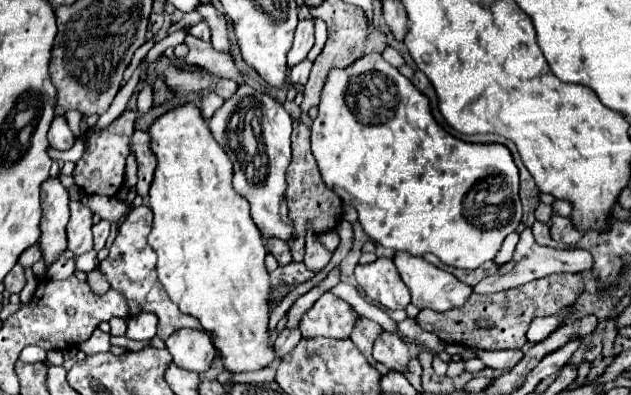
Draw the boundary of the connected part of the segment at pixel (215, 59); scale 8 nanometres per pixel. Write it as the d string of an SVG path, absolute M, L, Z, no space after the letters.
M186 35L184 43L188 45L188 55L186 55L186 63L190 65L198 65L198 67L204 67L208 71L212 71L214 75L218 77L226 77L226 79L232 79L236 83L244 83L242 75L236 71L234 63L232 63L232 57L228 53L220 53L216 51L210 43L204 43L202 39L196 39L194 35Z

